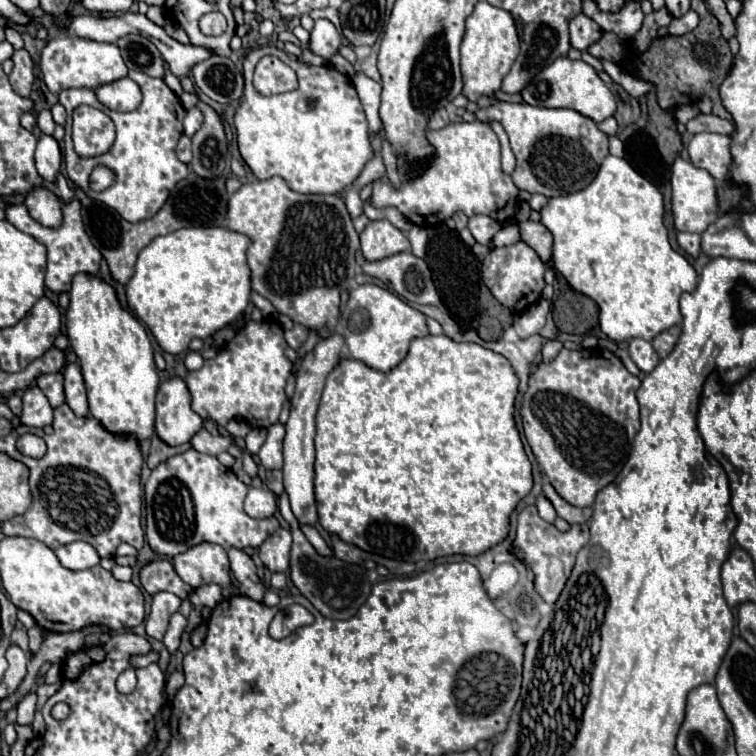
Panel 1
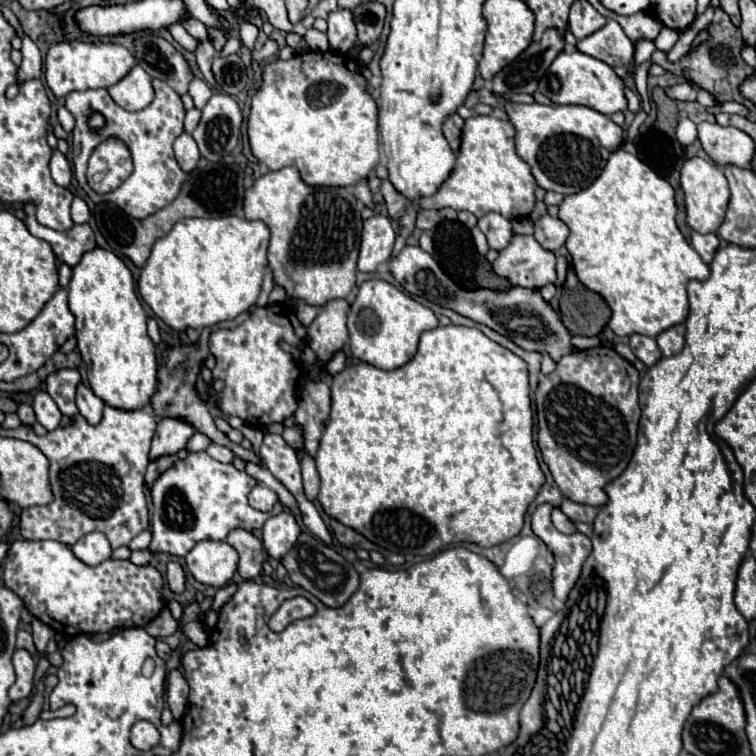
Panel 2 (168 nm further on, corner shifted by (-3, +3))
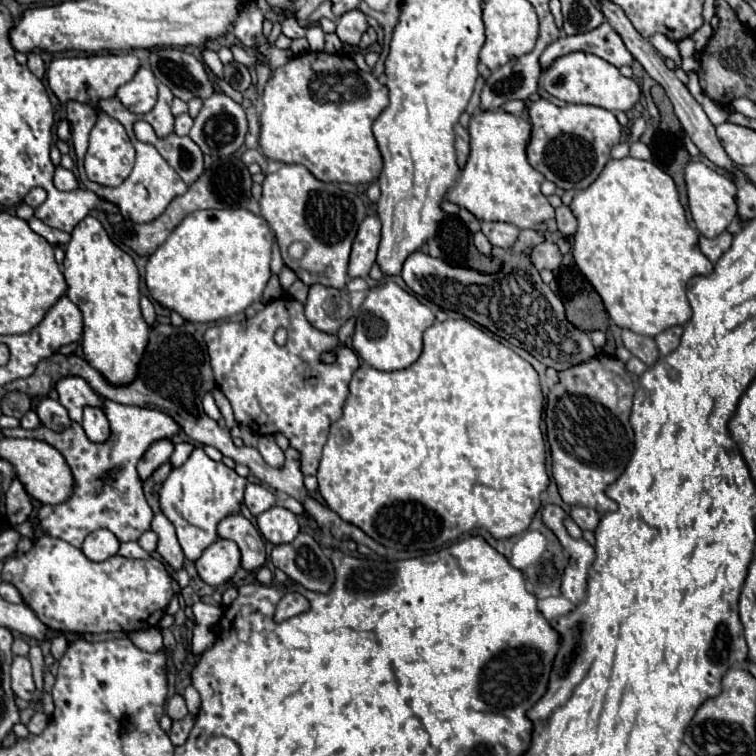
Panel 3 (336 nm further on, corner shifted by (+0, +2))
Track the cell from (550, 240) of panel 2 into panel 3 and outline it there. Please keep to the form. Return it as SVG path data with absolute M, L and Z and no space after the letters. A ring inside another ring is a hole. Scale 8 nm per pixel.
M561 205L555 209L555 221L557 221L557 229L563 233L563 237L571 237L577 229L577 219L567 205Z

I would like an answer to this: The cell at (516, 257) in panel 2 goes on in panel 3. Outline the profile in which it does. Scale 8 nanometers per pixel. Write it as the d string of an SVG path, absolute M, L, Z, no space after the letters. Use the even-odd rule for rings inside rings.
M545 241L545 243L541 243L541 245L537 245L537 247L533 249L531 259L533 259L533 265L535 265L539 271L541 271L541 269L551 269L551 271L555 271L555 269L561 265L563 255L561 255L561 251L559 251L559 247L557 247L555 243Z

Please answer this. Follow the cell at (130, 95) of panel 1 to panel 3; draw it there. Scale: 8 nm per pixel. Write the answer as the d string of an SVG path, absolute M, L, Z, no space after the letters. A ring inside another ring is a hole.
M141 67L129 83L119 87L117 99L137 115L149 113L157 103L157 81L153 71Z

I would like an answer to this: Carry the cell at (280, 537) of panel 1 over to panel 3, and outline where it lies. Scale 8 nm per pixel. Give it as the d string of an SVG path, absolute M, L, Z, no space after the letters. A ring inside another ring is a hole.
M271 507L269 511L257 515L257 527L267 541L273 545L291 543L299 533L297 517L285 507Z

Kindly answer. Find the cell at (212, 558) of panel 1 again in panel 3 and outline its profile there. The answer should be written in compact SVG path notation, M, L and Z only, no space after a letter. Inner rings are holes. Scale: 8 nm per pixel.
M217 539L195 561L199 577L209 585L223 585L231 581L239 565L241 565L239 547L235 541L229 539Z

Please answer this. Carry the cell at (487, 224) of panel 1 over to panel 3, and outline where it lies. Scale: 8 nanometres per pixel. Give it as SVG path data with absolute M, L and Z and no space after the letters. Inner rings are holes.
M491 221L491 223L483 223L481 231L485 233L485 237L489 239L491 245L509 249L519 235L519 229L511 223L499 223L499 221Z

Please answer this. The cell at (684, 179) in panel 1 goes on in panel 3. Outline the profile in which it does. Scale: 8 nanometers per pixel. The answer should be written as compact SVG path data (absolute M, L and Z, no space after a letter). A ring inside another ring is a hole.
M691 161L685 169L685 183L687 183L687 195L689 195L689 211L695 221L697 231L703 237L715 239L721 235L729 223L737 215L737 185L733 183L731 177L725 177L717 173L715 169L707 167L701 161Z

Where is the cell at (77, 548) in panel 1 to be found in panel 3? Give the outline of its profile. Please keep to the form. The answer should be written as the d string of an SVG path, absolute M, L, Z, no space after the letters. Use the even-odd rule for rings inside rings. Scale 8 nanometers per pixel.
M99 529L95 533L91 533L85 543L83 543L83 553L91 559L91 561L105 561L113 555L119 553L119 539L109 531L109 529Z

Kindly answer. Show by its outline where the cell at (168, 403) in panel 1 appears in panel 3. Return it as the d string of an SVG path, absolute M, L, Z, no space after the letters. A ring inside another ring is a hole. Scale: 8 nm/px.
M167 439L155 441L155 443L145 451L145 455L141 457L141 461L139 461L139 465L137 465L139 479L141 479L141 481L149 479L149 475L153 475L153 471L155 471L161 463L169 461L171 453L173 453L173 443L171 443L171 441L167 441Z

